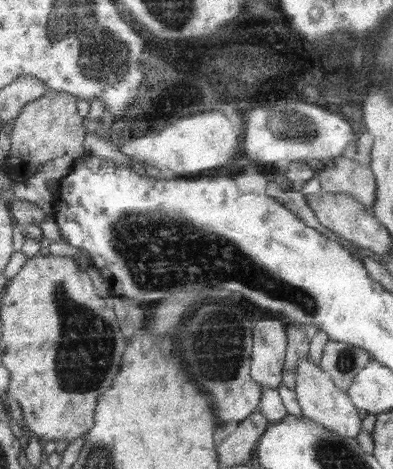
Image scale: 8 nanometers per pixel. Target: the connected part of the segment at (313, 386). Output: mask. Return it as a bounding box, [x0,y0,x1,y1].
[295,357,363,439]

